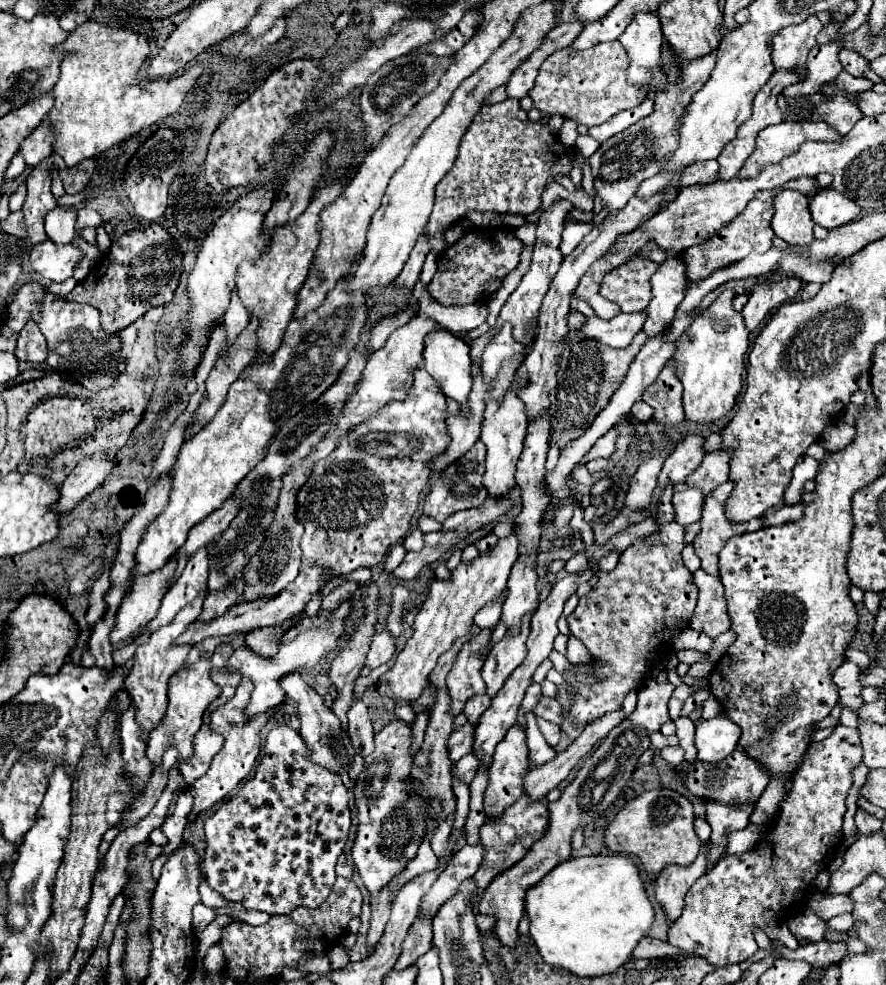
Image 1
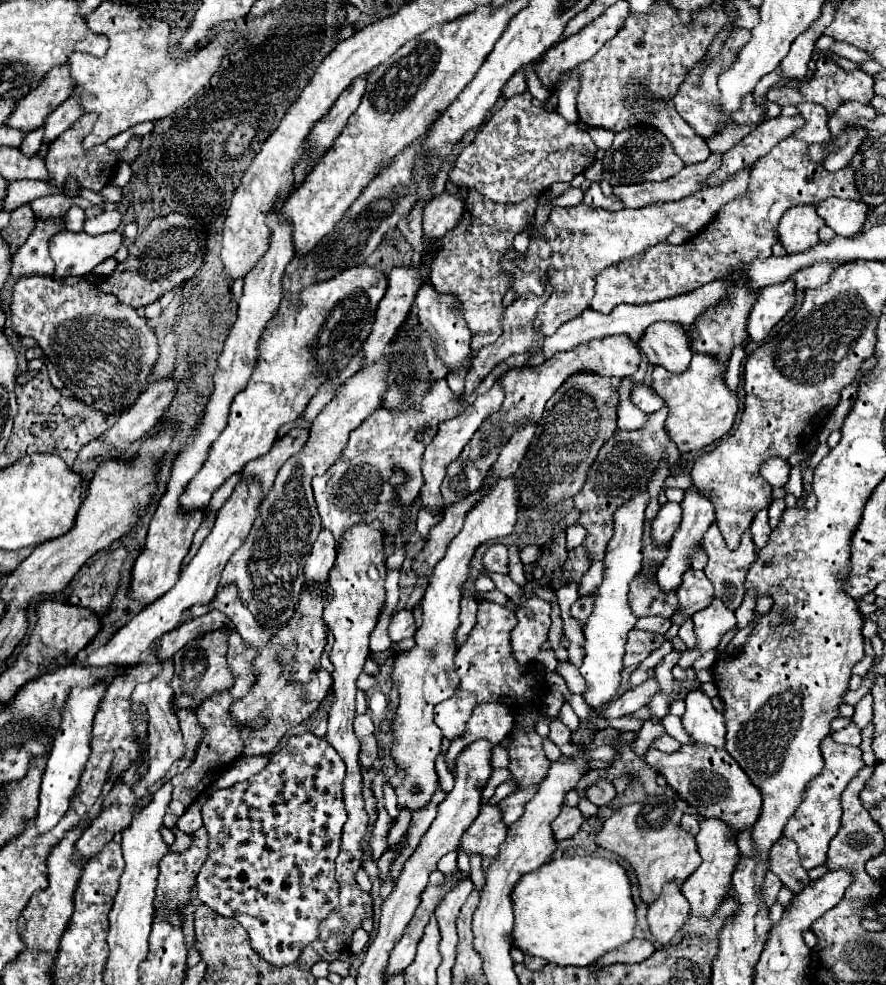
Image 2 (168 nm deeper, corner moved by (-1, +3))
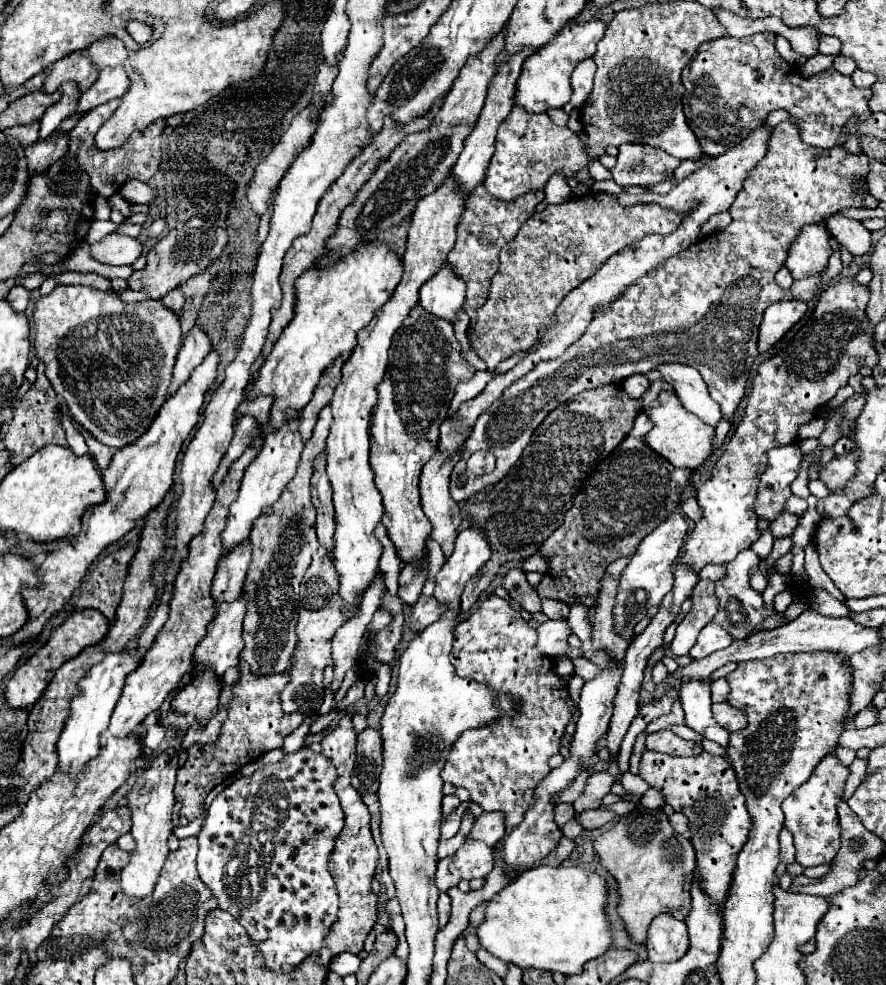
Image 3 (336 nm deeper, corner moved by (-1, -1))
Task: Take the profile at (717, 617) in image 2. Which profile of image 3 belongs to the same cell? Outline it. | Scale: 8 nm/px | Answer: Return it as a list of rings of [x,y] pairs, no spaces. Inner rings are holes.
[[[708,622],[702,630],[700,630],[700,636],[698,636],[698,642],[696,646],[690,650],[690,656],[692,658],[704,658],[716,650],[722,650],[726,646],[732,644],[732,636],[716,622]]]

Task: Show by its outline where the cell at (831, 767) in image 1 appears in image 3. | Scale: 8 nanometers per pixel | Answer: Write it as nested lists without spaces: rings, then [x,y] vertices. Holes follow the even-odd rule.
[[[828,754],[814,770],[814,774],[804,782],[794,794],[790,794],[782,802],[782,810],[786,816],[786,828],[794,836],[796,846],[796,862],[804,868],[826,864],[834,858],[838,852],[838,838],[840,838],[840,826],[838,826],[838,814],[836,804],[844,794],[846,780],[850,776],[850,768],[842,766],[838,756]]]

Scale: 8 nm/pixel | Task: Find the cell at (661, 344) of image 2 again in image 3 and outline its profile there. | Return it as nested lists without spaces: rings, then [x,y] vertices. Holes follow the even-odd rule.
[[[668,362],[668,364],[660,364],[658,372],[662,380],[666,380],[676,390],[676,396],[680,398],[686,410],[694,412],[706,424],[716,426],[722,412],[720,412],[720,406],[708,396],[708,388],[702,376],[698,374],[698,370],[686,364]]]

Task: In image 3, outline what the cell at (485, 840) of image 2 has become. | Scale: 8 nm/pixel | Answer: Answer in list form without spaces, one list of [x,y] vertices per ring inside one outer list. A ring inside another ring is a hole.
[[[468,838],[454,856],[438,860],[438,870],[434,880],[438,890],[446,892],[448,888],[456,886],[462,878],[466,880],[486,878],[492,868],[494,868],[494,850],[484,842]]]

